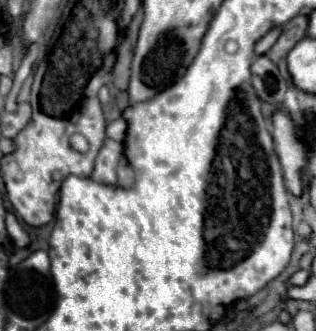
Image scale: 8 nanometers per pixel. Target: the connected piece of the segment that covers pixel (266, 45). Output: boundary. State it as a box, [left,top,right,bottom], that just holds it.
[254,27,280,55]

